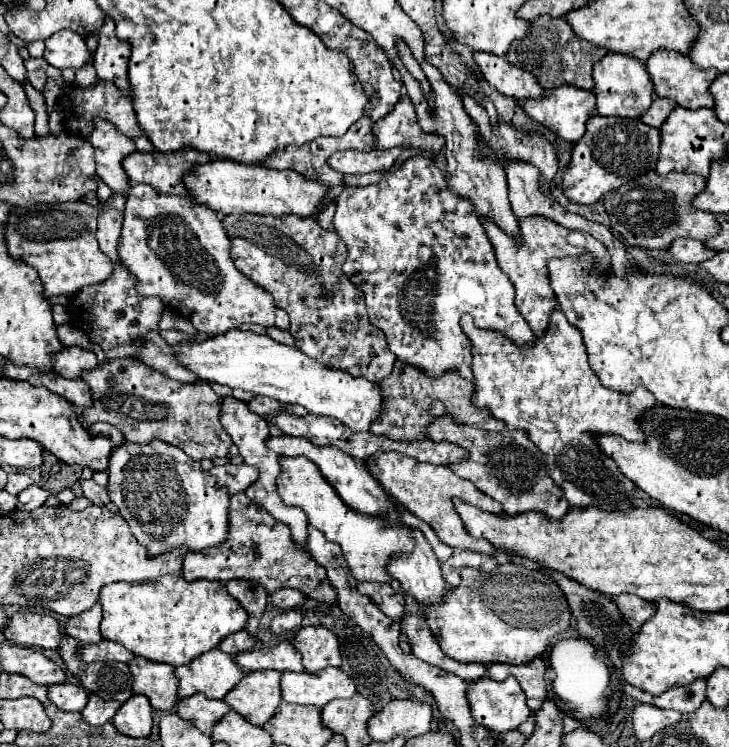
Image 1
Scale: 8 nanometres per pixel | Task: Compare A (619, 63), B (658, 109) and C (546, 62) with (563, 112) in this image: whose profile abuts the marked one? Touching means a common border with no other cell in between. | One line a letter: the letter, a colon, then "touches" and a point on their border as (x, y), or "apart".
A: touches (595, 101)
B: apart
C: touches (569, 85)

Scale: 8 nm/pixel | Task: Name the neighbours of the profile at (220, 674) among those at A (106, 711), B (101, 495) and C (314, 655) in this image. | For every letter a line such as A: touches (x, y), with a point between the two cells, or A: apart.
A: apart
B: apart
C: apart

